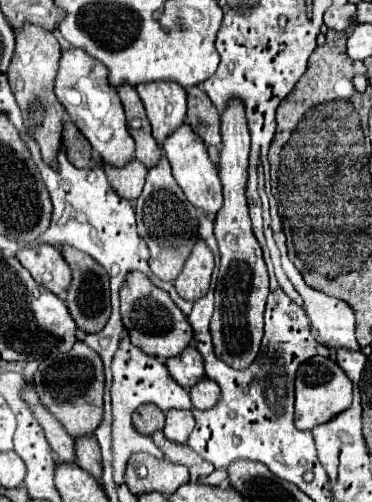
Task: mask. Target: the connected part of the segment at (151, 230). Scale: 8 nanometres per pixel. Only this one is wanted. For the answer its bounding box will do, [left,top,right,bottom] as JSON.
[135,156,199,282]

